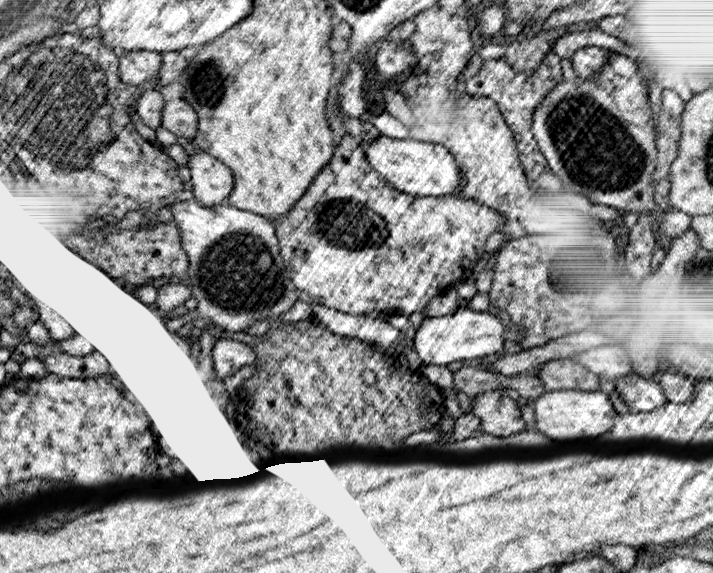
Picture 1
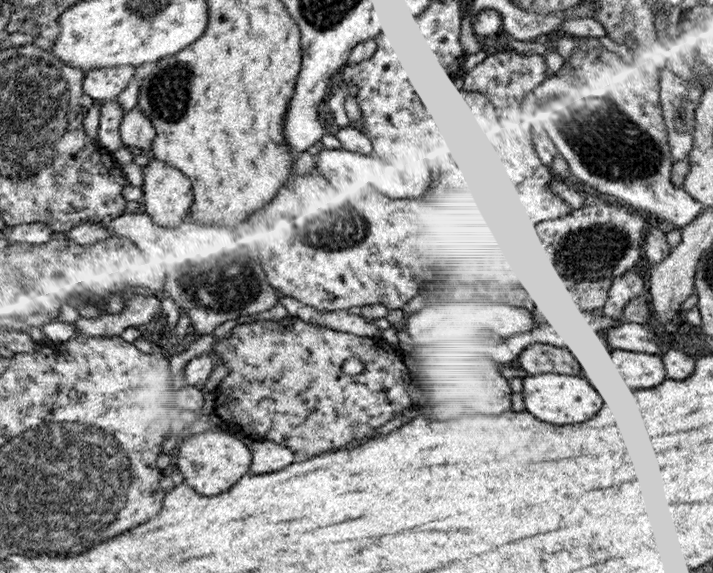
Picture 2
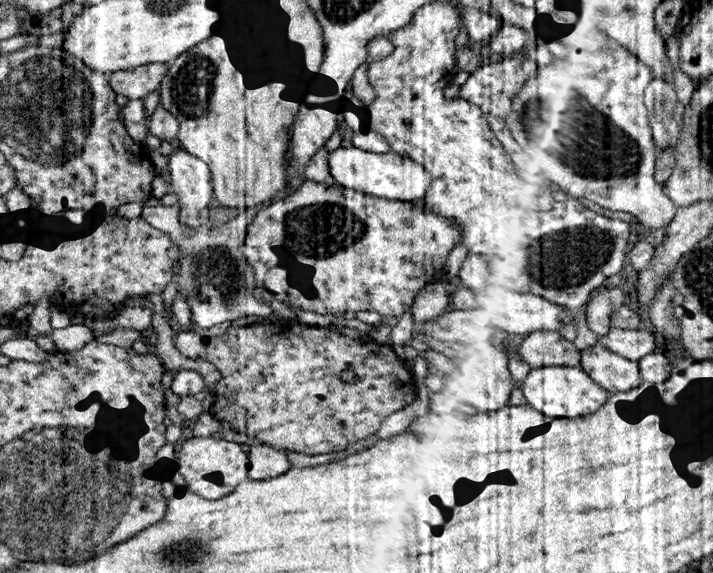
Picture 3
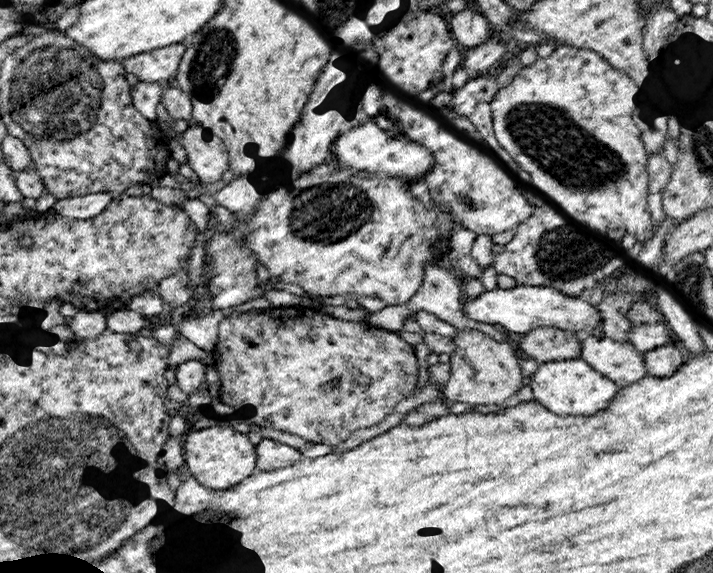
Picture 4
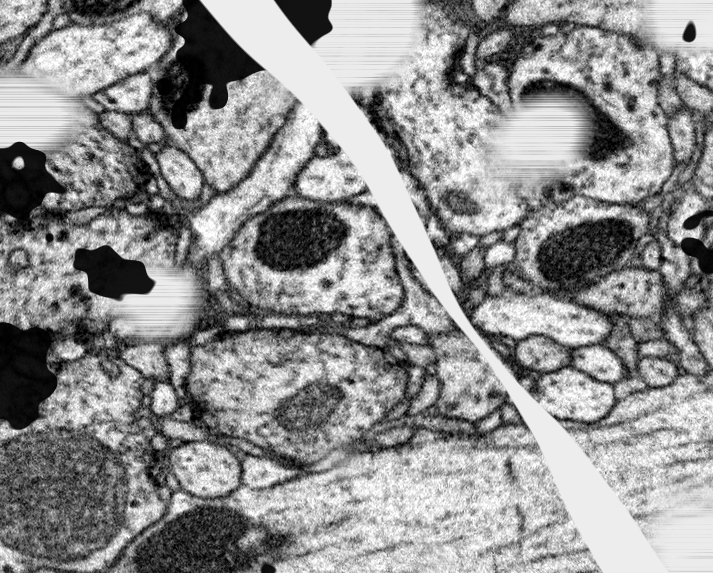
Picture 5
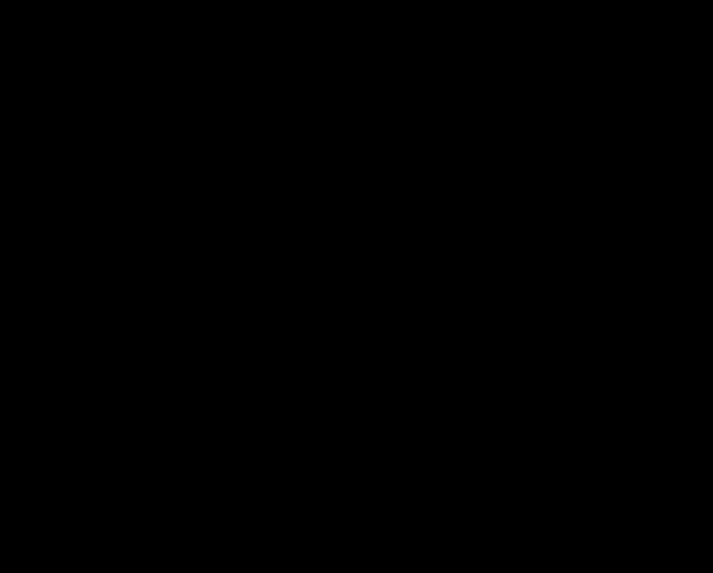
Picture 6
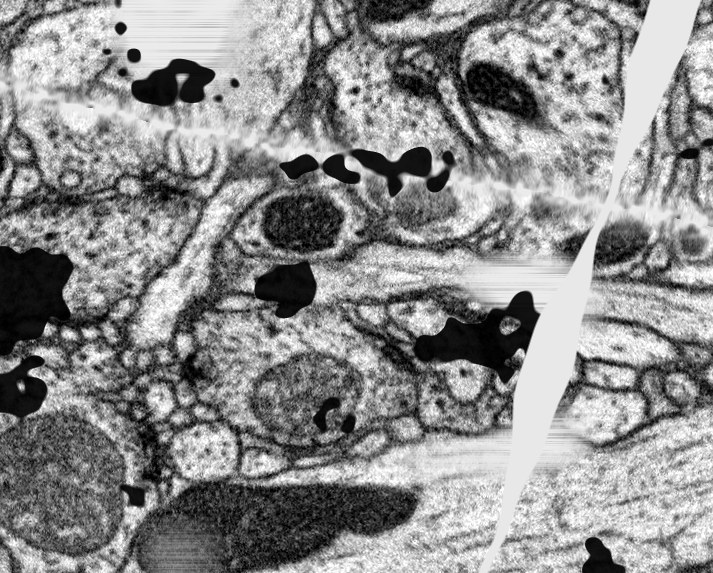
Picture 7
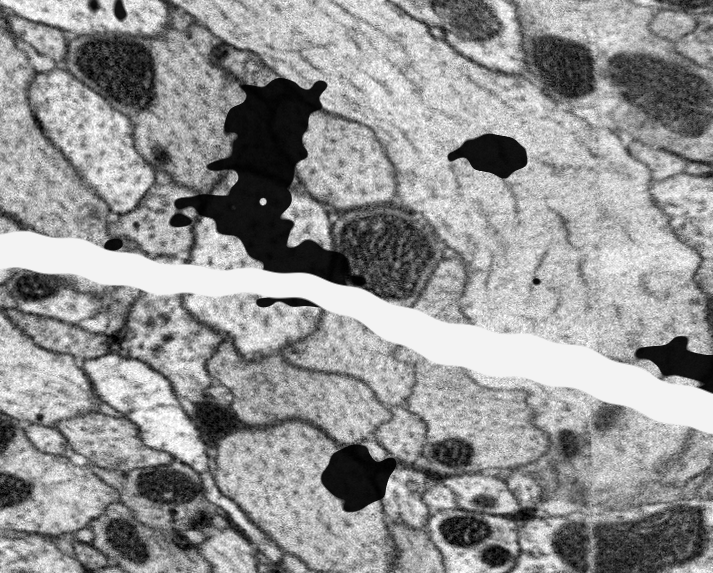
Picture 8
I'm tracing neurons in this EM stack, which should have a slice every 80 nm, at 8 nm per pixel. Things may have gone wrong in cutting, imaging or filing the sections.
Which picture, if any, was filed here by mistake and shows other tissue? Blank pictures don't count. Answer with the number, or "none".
8

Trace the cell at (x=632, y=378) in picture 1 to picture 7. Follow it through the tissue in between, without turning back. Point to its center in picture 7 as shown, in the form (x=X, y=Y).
(x=610, y=376)

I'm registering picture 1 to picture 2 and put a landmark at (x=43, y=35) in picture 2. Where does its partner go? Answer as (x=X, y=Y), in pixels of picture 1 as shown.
(x=75, y=29)

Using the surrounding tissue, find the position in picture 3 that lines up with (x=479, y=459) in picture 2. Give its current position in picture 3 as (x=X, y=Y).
(x=475, y=454)

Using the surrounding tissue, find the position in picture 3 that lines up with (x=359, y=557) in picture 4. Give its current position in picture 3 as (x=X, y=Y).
(x=357, y=572)

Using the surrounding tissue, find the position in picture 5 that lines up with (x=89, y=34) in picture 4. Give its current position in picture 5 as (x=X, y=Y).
(x=50, y=68)

